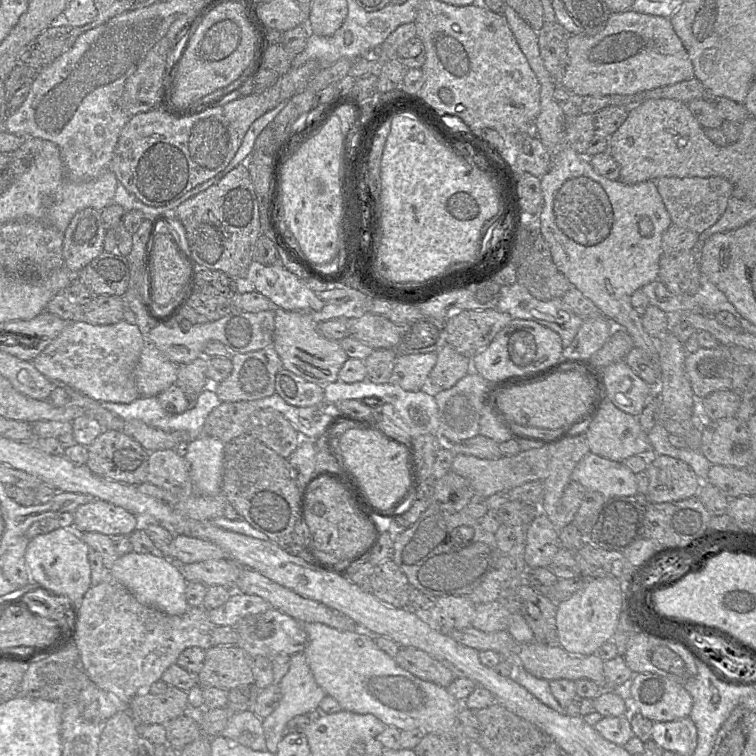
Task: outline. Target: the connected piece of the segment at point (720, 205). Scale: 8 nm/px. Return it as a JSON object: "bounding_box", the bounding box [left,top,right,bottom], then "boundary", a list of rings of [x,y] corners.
{"bounding_box":[656,177,734,234],"boundary":[[[661,177],[656,186],[663,203],[670,214],[672,224],[701,234],[714,225],[725,212],[732,197],[734,185],[727,179],[714,177]]]}

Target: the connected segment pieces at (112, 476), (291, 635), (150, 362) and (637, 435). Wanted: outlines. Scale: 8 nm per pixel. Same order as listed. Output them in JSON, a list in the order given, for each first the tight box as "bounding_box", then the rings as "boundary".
[{"bounding_box":[86,430,149,486],"boundary":[[[104,430],[88,446],[86,466],[103,478],[138,486],[147,481],[149,454],[124,432]]]},{"bounding_box":[232,609,307,658],"boundary":[[[276,609],[250,615],[239,620],[232,627],[237,634],[237,646],[246,651],[252,658],[258,656],[273,658],[279,654],[289,656],[303,652],[307,642],[307,634],[302,623]]]},{"bounding_box":[135,342,179,397],"boundary":[[[146,342],[135,368],[141,397],[157,397],[177,381],[179,364],[170,361],[153,344]]]},{"bounding_box":[585,397,652,462],"boundary":[[[607,397],[600,401],[585,434],[590,452],[612,461],[624,462],[635,455],[652,454],[648,433],[644,432],[638,417],[620,410]]]}]

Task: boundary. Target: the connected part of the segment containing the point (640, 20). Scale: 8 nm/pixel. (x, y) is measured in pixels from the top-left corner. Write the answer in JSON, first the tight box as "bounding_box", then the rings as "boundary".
{"bounding_box":[562,9,695,95],"boundary":[[[633,9],[612,13],[605,27],[597,34],[568,35],[567,57],[568,65],[562,79],[562,86],[577,95],[633,95],[695,77],[693,63],[677,36],[670,18],[643,14]]]}

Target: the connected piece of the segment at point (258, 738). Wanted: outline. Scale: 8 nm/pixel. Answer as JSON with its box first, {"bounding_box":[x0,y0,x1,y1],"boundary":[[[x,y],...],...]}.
{"bounding_box":[222,711,266,750],"boundary":[[[251,711],[234,713],[222,735],[253,750],[266,750],[262,719]]]}

